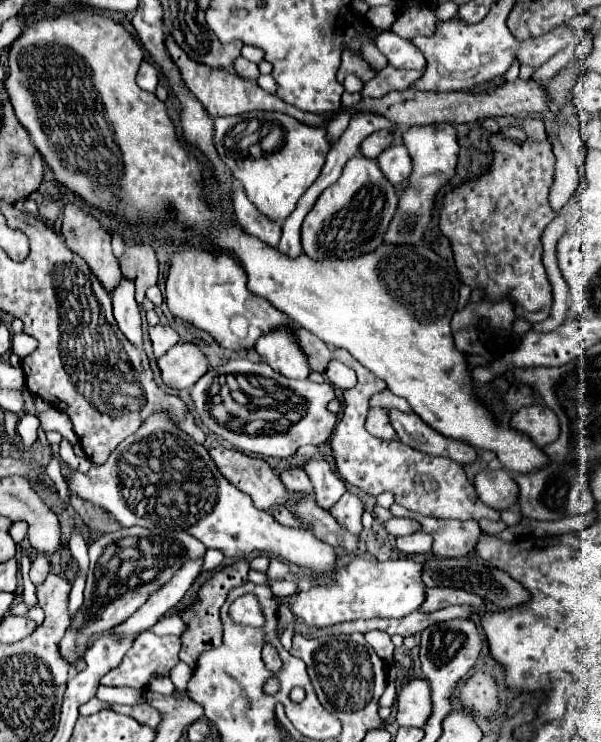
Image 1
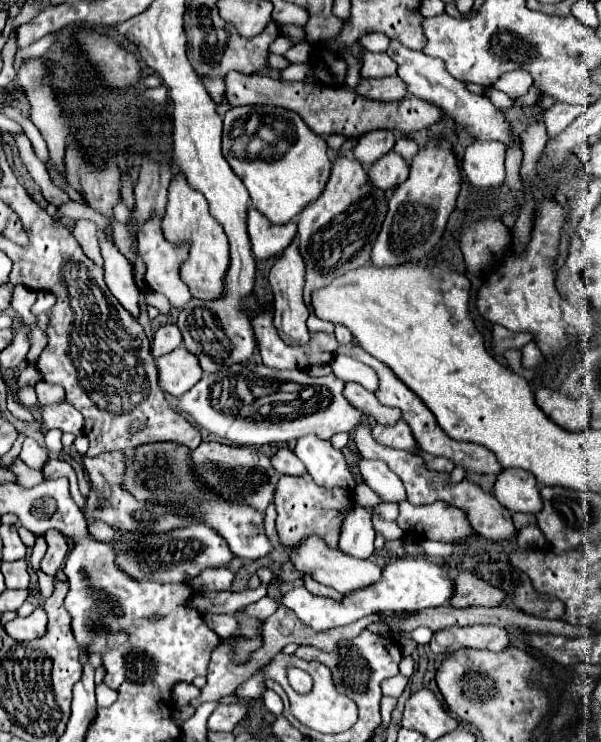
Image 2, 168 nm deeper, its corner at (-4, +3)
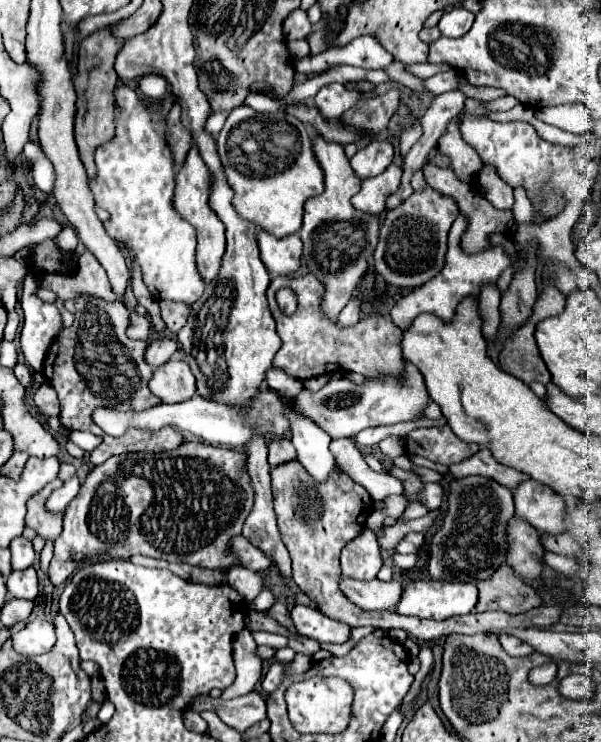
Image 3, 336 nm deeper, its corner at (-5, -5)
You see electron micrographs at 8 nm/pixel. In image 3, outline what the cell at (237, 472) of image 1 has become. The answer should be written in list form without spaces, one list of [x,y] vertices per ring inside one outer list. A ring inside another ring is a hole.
[[[182,442],[168,452],[126,452],[108,458],[104,464],[94,466],[86,476],[78,496],[66,506],[64,530],[54,542],[54,558],[48,568],[48,580],[54,586],[66,582],[66,578],[82,564],[82,560],[106,554],[110,558],[128,560],[134,554],[150,558],[162,558],[168,562],[186,562],[210,570],[228,570],[238,566],[238,558],[230,550],[230,540],[242,534],[242,524],[252,510],[254,492],[244,470],[244,452],[212,446],[206,442]],[[112,484],[120,496],[112,496]],[[126,500],[126,504],[124,504]],[[124,506],[130,510],[130,520],[124,516]]]

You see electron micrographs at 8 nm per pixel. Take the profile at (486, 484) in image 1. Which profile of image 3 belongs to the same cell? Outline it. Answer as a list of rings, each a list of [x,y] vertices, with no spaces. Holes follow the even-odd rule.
[[[528,480],[514,492],[516,516],[528,520],[536,530],[550,536],[566,532],[566,500],[550,486]]]

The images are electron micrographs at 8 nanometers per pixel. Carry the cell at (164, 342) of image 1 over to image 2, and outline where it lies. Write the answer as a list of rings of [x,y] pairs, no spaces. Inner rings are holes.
[[[165,324],[155,332],[151,352],[155,358],[159,358],[163,354],[169,354],[171,350],[175,350],[181,344],[183,344],[183,336],[181,336],[179,328],[175,324]]]

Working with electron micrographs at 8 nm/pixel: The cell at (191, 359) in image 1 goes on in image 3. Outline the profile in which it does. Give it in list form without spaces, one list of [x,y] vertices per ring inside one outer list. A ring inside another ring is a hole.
[[[172,358],[166,364],[154,368],[154,376],[148,382],[152,394],[166,404],[176,404],[192,398],[194,386],[196,378],[182,358]]]

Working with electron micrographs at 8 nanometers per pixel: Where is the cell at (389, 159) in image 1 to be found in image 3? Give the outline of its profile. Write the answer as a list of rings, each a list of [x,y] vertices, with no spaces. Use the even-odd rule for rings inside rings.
[[[390,164],[382,174],[364,180],[362,190],[352,198],[352,206],[364,214],[380,216],[384,212],[386,198],[398,190],[400,176],[402,168],[398,164]]]

